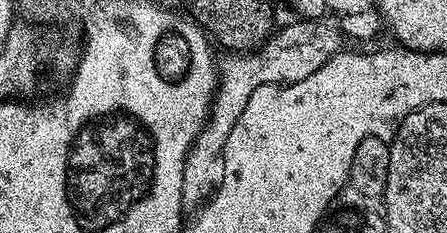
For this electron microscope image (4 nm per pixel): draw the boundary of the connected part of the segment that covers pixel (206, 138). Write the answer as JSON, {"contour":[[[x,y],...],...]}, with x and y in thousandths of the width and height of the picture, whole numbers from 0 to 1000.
{"contour":[[[671,73],[658,86],[640,116],[622,112],[602,172],[573,219],[512,227],[501,240],[503,258],[492,258],[485,391],[472,429],[468,515],[436,588],[409,708],[409,893],[447,893],[499,777],[499,639],[508,622],[508,588],[517,588],[517,554],[526,554],[526,519],[535,519],[535,485],[544,485],[553,433],[562,433],[562,399],[570,399],[570,382],[600,356],[635,365],[678,348],[678,330],[696,330],[705,296],[740,262],[740,245],[765,215],[765,137],[756,120],[754,137],[743,94]]]}

